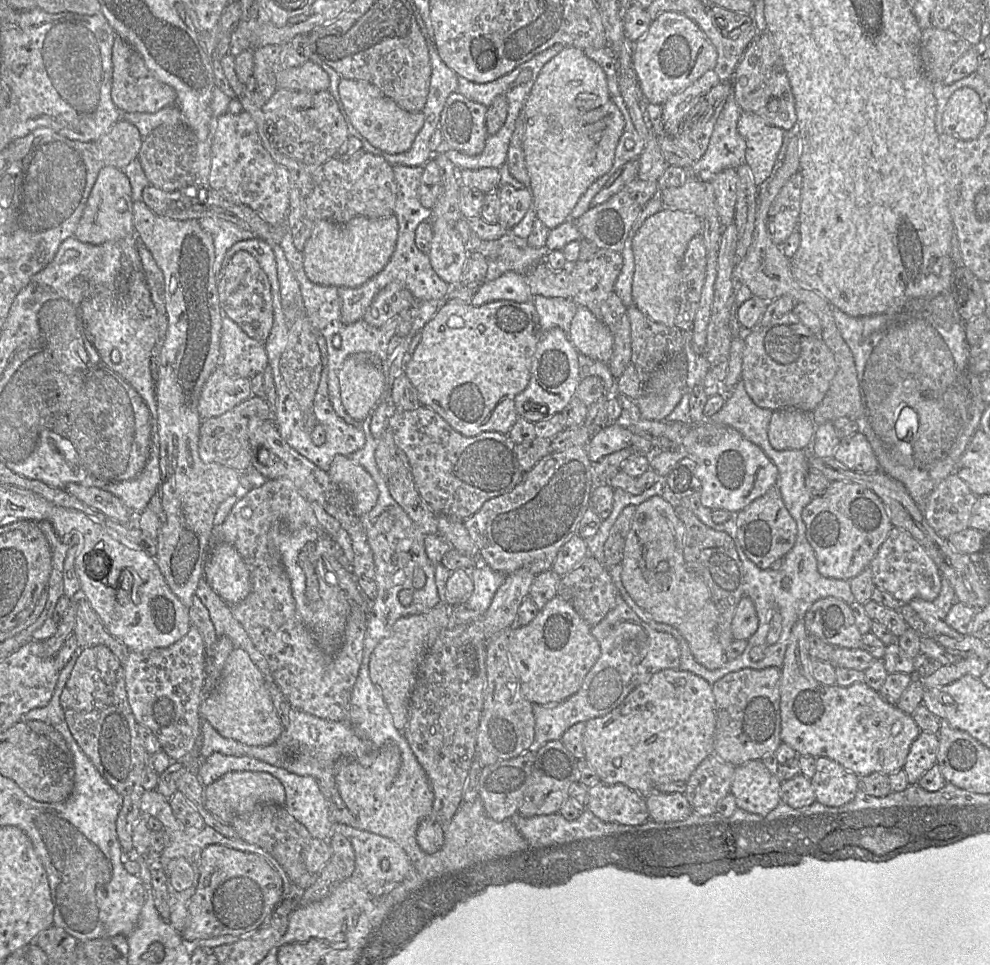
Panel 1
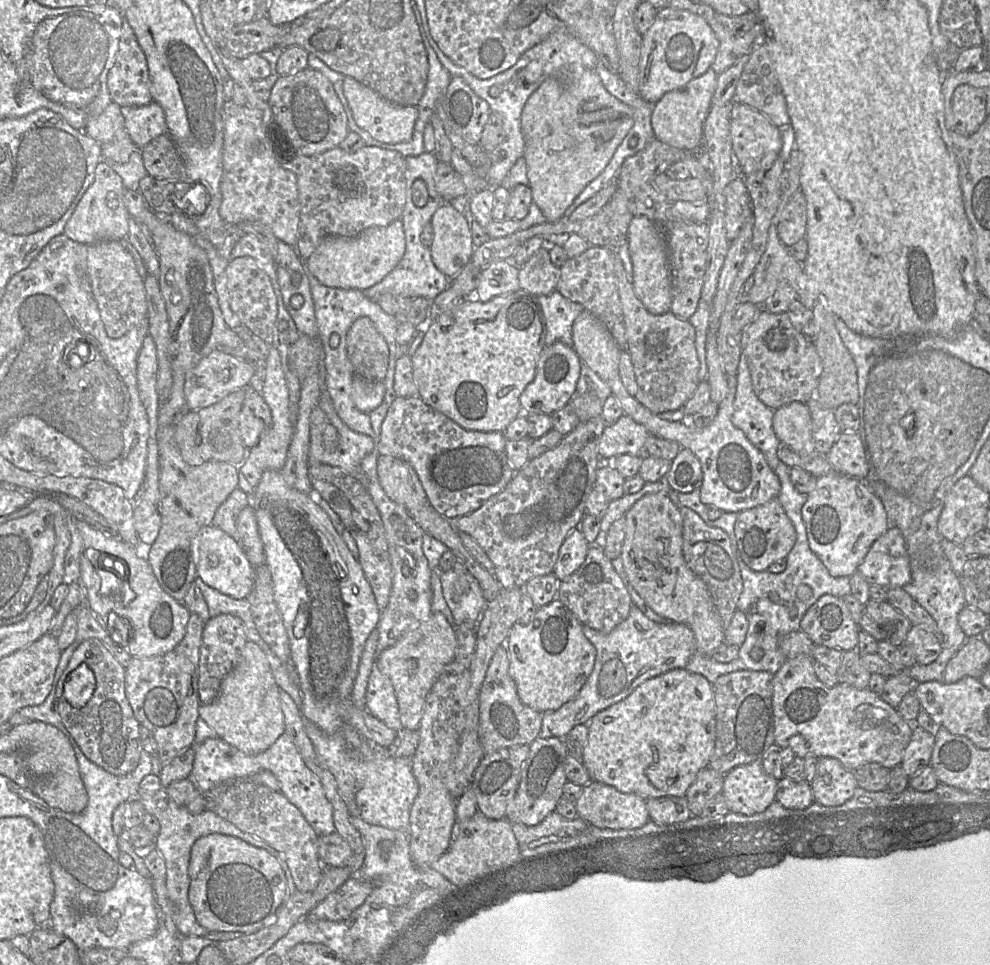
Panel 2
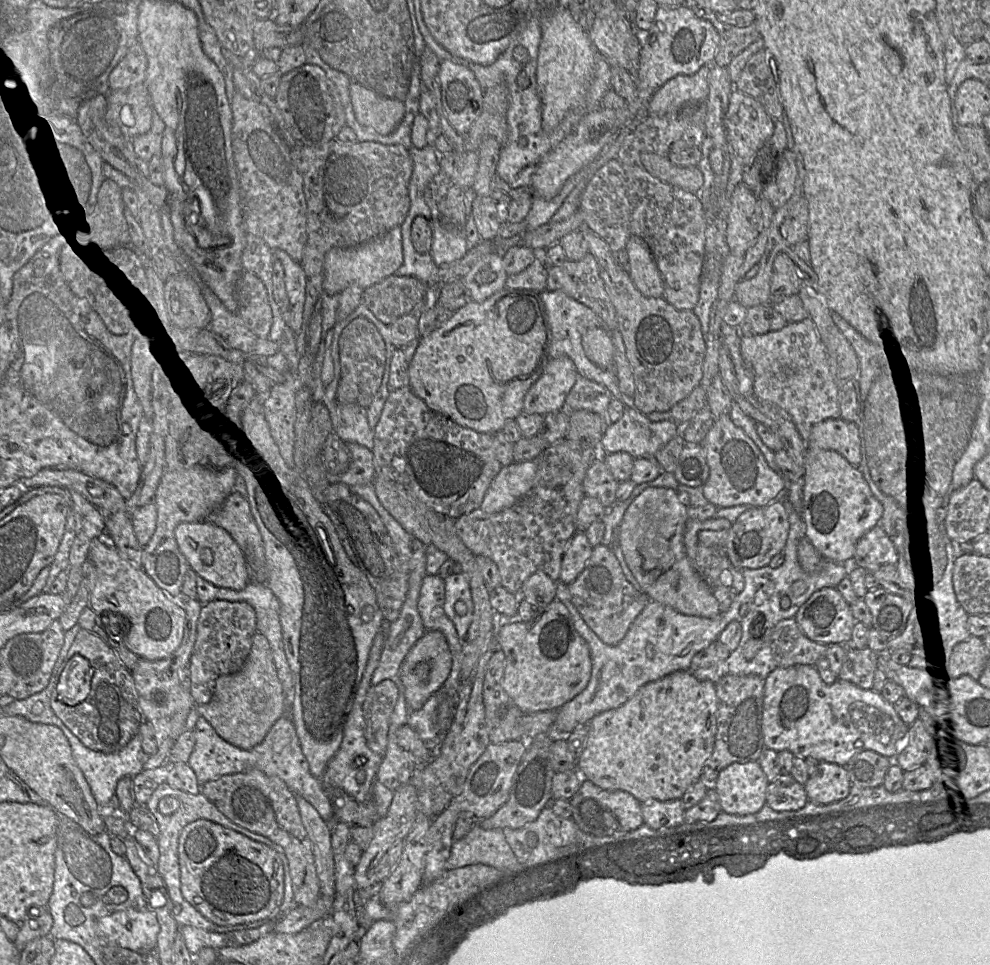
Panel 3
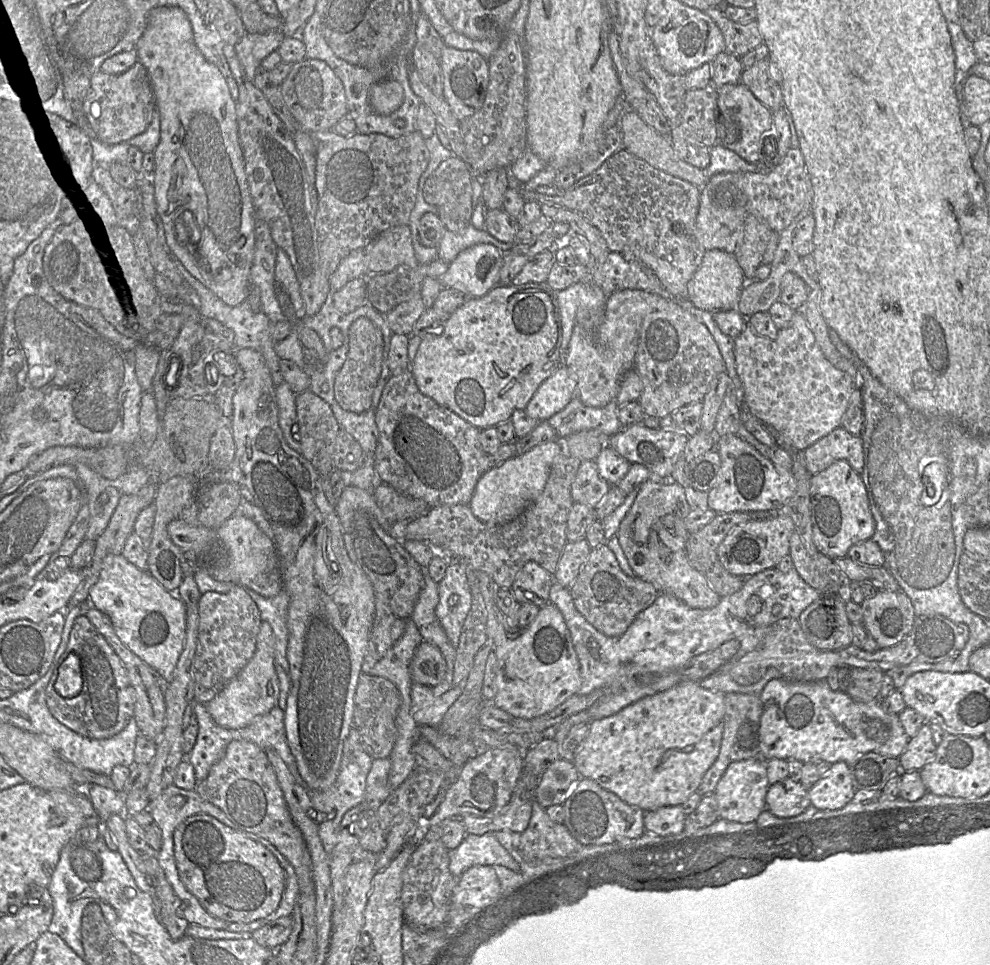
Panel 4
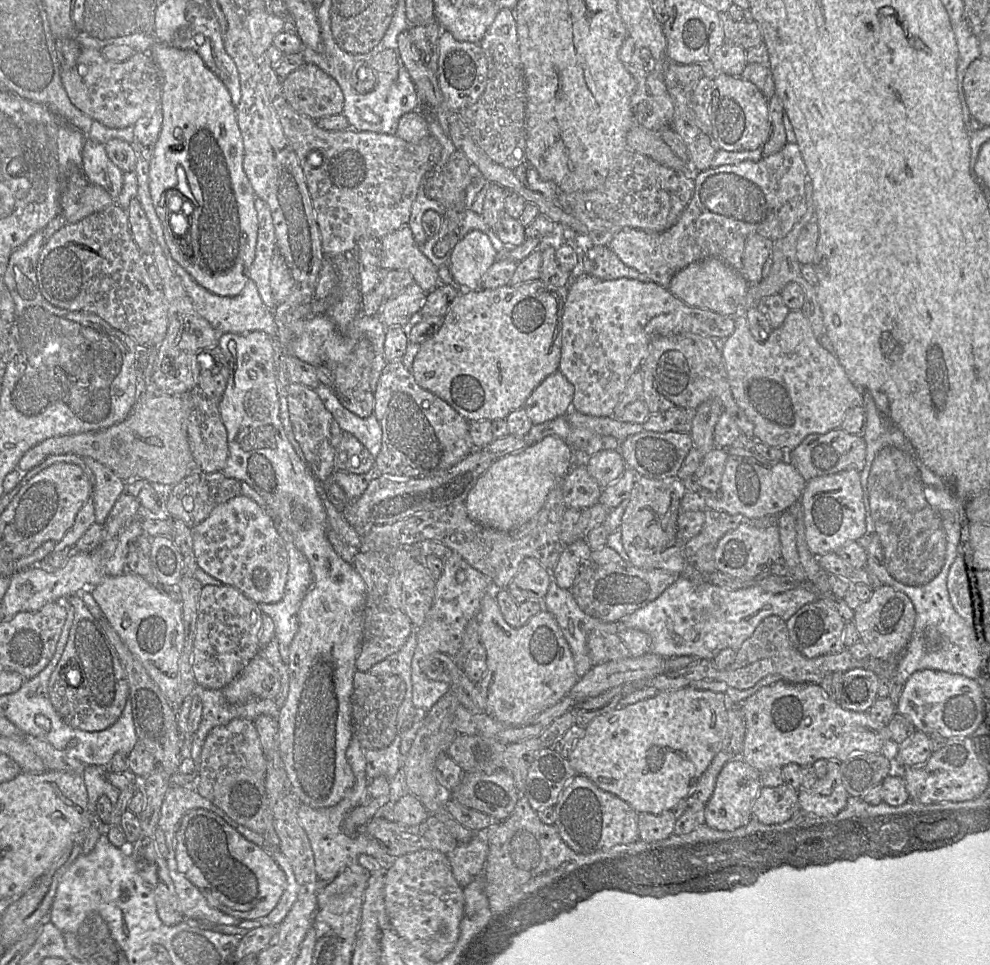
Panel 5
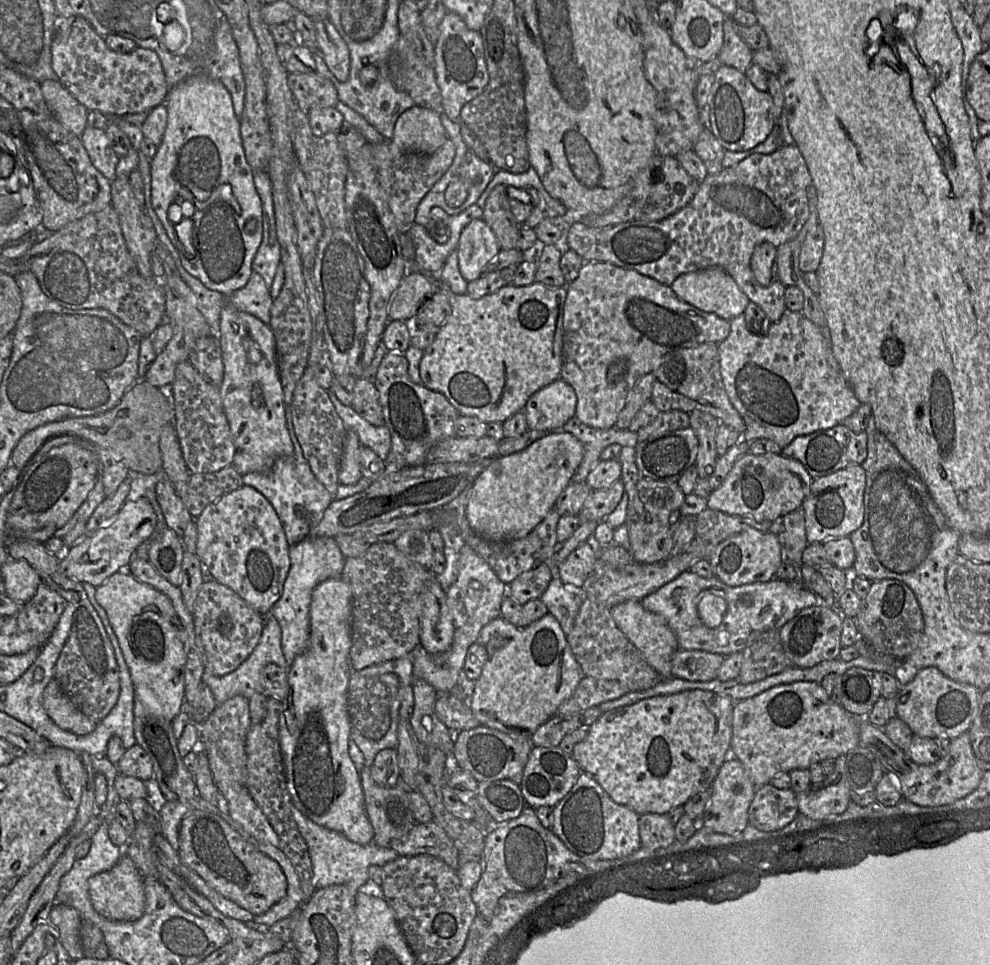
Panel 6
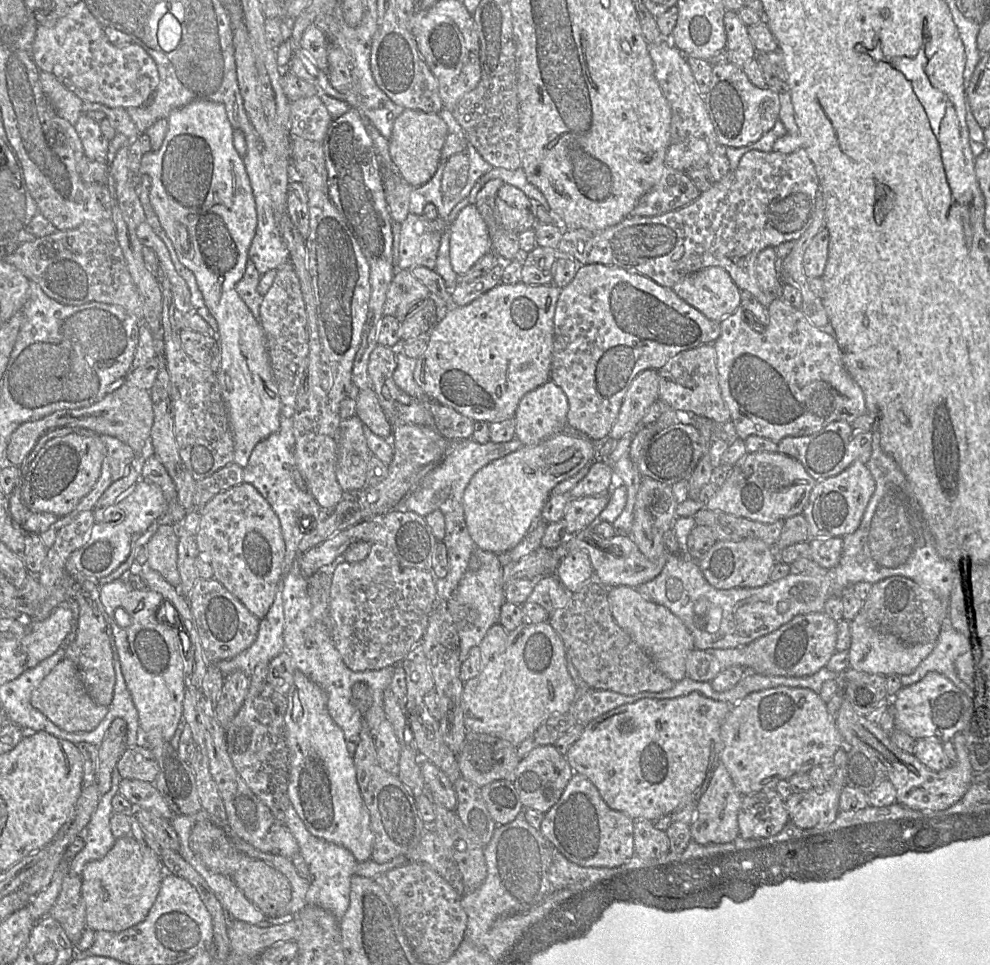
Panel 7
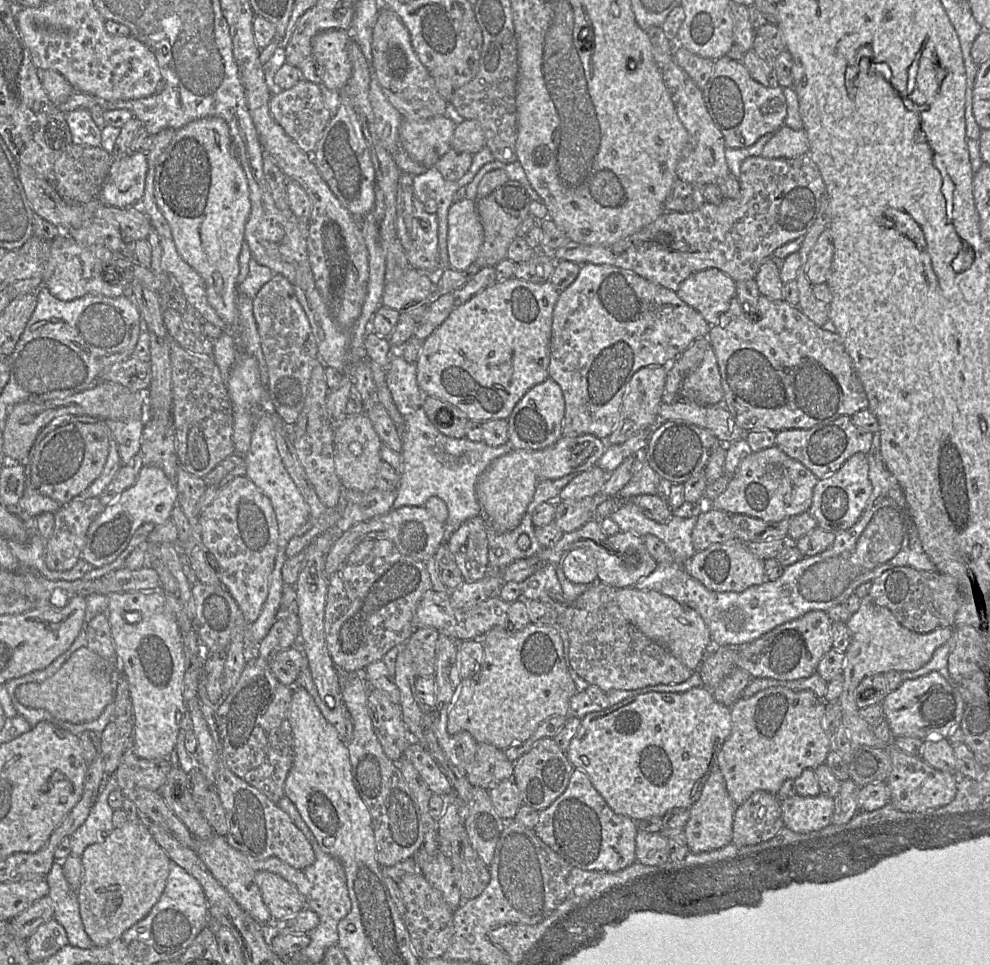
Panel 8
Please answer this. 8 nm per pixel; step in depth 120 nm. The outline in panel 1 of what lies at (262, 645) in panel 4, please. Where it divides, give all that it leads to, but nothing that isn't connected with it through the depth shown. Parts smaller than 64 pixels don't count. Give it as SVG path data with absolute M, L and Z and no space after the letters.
M235 648L225 661L220 679L211 693L204 695L199 712L225 738L243 744L265 747L275 743L284 731L278 712L267 690L264 675L248 652Z

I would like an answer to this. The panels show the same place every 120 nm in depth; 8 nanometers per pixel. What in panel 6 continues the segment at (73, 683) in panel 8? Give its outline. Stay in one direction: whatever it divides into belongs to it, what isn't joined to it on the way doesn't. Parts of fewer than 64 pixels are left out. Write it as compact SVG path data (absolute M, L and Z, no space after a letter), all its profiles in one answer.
M55 678L44 690L43 707L49 717L63 730L76 735L88 735L97 728L98 724L74 705Z

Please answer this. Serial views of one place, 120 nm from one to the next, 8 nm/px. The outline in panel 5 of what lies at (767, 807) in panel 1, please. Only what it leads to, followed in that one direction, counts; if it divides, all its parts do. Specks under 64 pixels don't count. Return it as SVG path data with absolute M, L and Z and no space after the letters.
M742 757L730 760L719 773L713 794L704 807L704 824L727 831L745 826L753 817L752 805L762 787L761 772L748 764Z

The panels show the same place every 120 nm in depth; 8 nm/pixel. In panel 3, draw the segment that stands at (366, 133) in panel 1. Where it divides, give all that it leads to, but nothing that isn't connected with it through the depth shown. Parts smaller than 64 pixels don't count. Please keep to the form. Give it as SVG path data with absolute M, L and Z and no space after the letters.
M357 82L350 84L350 97L357 121L381 135L394 132L404 118L402 101L381 96Z

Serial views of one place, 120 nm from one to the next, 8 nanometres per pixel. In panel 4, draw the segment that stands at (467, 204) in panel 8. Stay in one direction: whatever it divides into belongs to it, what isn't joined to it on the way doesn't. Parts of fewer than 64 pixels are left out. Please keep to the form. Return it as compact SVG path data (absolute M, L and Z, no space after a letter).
M477 244L460 252L440 277L442 287L455 288L470 297L486 295L499 284L503 254L491 244Z

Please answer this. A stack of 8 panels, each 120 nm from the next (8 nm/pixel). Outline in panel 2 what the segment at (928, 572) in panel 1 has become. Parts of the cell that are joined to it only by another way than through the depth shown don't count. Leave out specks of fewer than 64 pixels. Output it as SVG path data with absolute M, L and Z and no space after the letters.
M889 524L886 531L872 542L857 571L869 583L876 582L884 587L903 587L906 585L911 579L911 567L906 543L900 529Z

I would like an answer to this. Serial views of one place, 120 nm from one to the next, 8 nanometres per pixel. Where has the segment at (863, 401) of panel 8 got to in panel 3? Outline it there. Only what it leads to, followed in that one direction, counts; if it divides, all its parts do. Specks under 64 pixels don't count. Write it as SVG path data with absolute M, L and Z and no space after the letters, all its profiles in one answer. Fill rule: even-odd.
M807 317L797 324L786 325L777 334L741 337L740 349L746 366L751 369L754 375L754 396L760 403L774 406L777 411L786 412L808 447L812 429L816 424L828 419L840 418L840 389L831 373L826 347L811 318ZM788 377L794 378L792 385L789 385Z

